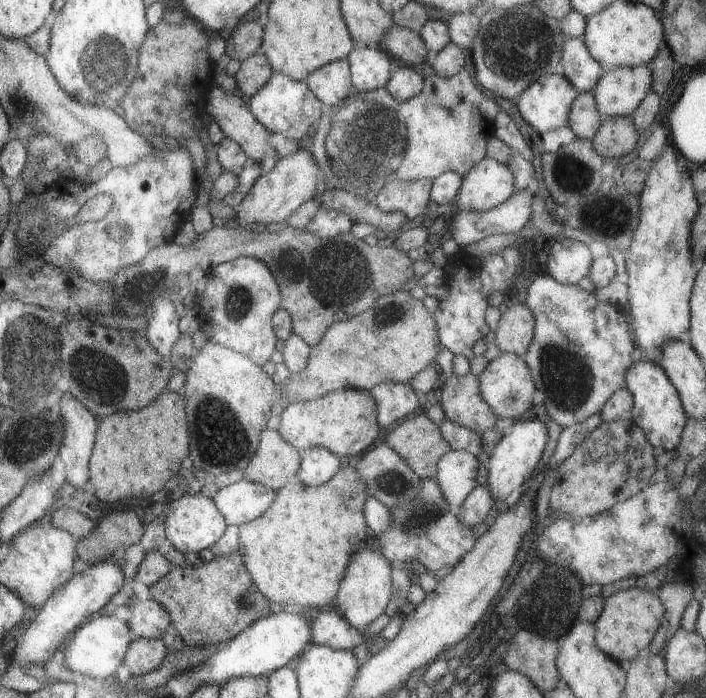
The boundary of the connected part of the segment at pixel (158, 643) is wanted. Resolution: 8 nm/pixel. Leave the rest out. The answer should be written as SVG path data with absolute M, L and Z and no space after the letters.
M135 638L126 650L123 664L128 667L132 677L142 676L160 668L167 658L167 648L161 639Z

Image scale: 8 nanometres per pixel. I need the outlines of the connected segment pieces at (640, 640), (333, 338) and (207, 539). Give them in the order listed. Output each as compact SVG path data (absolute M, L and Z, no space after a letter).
M639 586L616 592L607 599L601 595L584 599L578 608L578 615L573 619L594 624L596 648L617 663L639 657L654 639L665 614L659 597Z
M398 291L392 294L381 295L380 298L376 300L375 304L371 308L368 308L368 310L364 310L362 314L358 314L358 316L354 316L354 318L350 318L350 320L347 319L336 322L333 326L330 326L328 331L322 336L320 342L311 347L306 366L304 366L300 372L290 372L287 374L286 380L282 382L282 396L284 396L285 400L284 405L318 399L322 396L326 396L326 394L329 394L332 390L338 390L338 388L366 388L366 390L370 390L370 388L376 386L378 382L390 382L390 380L392 380L392 382L407 383L412 380L414 376L417 376L418 372L422 372L424 368L428 368L430 364L436 365L436 358L438 358L440 345L440 334L438 333L438 328L436 328L434 316L425 308L422 300L412 298L408 292Z
M185 495L173 501L164 513L166 544L183 553L200 553L208 549L226 531L227 525L210 498Z

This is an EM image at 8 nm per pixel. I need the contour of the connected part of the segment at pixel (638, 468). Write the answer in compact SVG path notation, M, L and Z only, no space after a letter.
M629 415L618 418L614 422L602 422L574 448L574 452L557 469L558 478L548 496L552 516L556 516L556 512L560 515L570 514L575 518L596 516L647 488L656 470L654 448L646 439L646 432L633 422Z

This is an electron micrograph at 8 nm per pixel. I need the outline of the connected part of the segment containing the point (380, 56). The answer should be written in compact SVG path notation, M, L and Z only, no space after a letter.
M378 47L353 48L346 60L350 66L353 92L383 88L391 78L393 59Z

